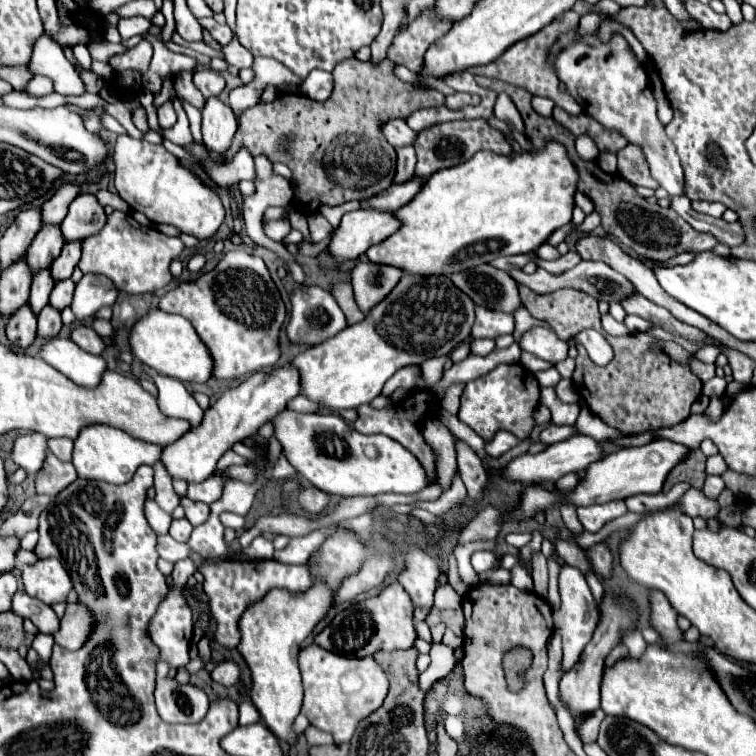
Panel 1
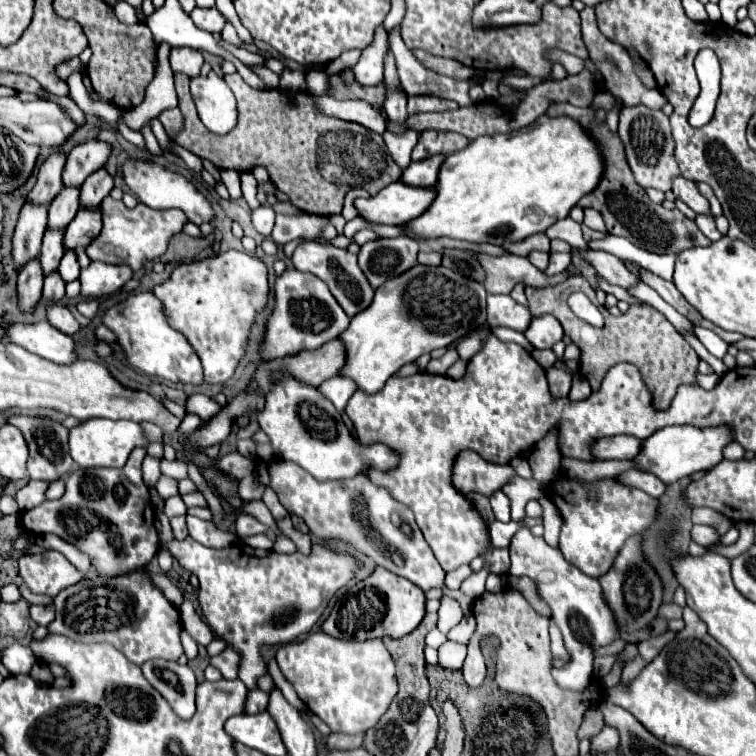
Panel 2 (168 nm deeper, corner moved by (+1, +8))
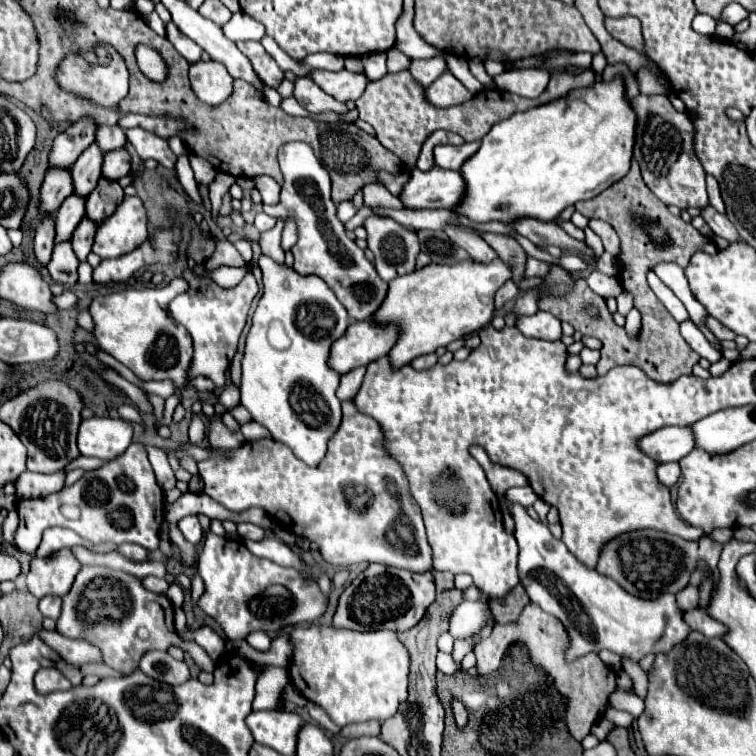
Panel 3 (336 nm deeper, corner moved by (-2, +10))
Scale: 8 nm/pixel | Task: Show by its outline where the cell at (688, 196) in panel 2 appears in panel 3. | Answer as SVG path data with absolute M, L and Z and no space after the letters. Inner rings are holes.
M707 206L707 208L703 208L703 218L705 218L705 220L707 220L707 224L713 228L715 236L721 236L721 238L725 238L729 244L743 242L743 240L739 238L739 234L735 232L735 226L729 222L729 218L727 218L725 214L719 214L719 212L715 212L715 208L713 208L713 206Z

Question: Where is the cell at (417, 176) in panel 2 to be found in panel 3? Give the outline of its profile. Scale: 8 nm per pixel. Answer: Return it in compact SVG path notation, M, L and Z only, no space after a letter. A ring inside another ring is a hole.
M479 140L465 142L461 146L437 146L435 148L435 166L459 170L465 160L469 160L479 150Z

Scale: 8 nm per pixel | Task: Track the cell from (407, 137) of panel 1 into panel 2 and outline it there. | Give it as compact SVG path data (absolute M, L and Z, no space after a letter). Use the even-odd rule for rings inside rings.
M318 98L318 110L328 114L328 116L338 116L342 120L352 120L358 122L378 134L386 132L386 118L380 110L376 110L372 104L364 100L334 100L334 98Z

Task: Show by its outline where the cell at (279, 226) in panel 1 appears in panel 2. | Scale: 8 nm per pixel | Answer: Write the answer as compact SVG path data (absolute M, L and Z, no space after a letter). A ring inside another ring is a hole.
M256 208L256 210L252 210L252 224L254 224L254 228L256 228L262 236L266 236L266 238L268 238L270 232L272 232L274 218L276 218L276 214L274 214L272 208Z

